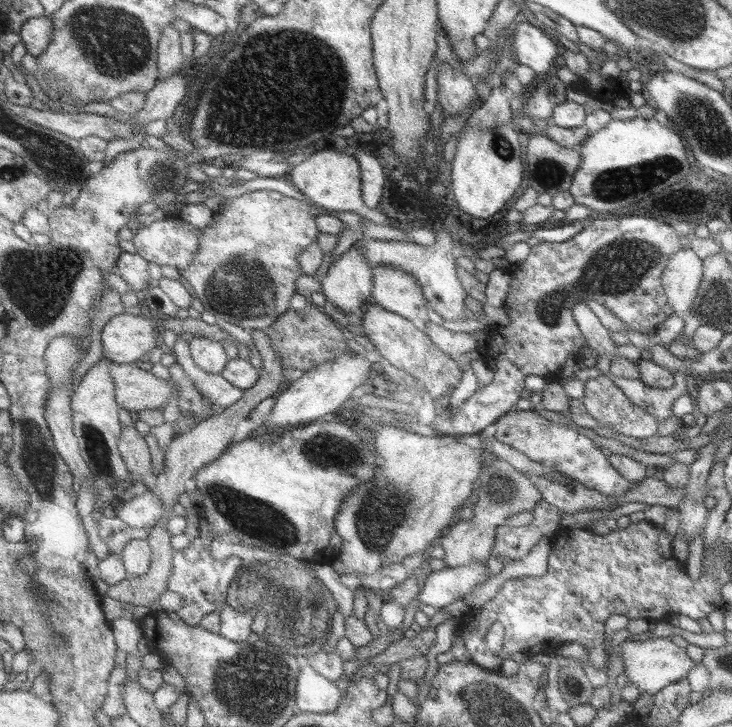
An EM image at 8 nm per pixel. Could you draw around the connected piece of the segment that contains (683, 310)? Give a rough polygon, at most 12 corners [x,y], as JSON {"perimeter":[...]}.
{"perimeter":[[689,245],[667,260],[662,286],[674,314],[691,312],[703,262]]}

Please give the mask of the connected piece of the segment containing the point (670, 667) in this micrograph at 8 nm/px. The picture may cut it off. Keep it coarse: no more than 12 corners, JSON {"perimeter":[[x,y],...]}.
{"perimeter":[[630,637],[617,649],[641,694],[697,664],[669,637]]}

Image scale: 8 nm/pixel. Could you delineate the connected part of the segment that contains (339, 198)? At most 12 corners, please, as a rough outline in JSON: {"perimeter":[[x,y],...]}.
{"perimeter":[[317,151],[287,177],[323,210],[362,214],[354,155]]}

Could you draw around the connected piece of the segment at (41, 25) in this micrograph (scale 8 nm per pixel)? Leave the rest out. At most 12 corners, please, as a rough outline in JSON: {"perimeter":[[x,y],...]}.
{"perimeter":[[34,18],[20,32],[28,52],[40,57],[51,46],[55,25]]}

